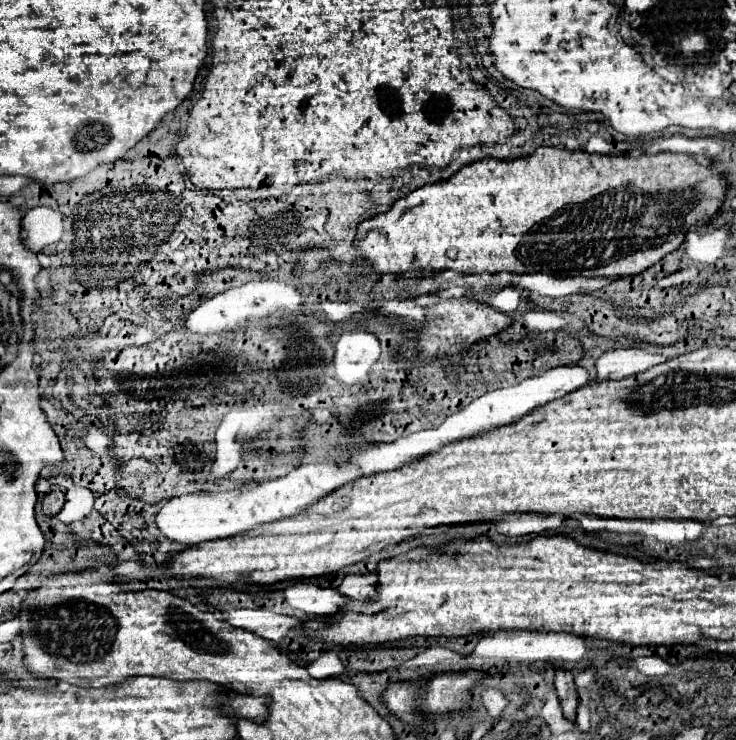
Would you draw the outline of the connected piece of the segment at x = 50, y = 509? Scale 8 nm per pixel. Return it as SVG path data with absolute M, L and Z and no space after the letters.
M54 487L46 497L44 497L44 501L42 501L42 509L44 509L44 513L48 515L48 517L54 517L54 515L58 515L60 511L62 511L62 507L64 507L64 493L58 489L58 487Z

